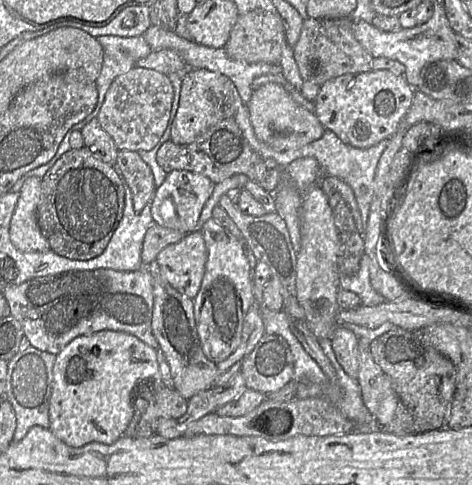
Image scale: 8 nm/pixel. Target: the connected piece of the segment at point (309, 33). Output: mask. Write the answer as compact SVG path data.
M350 18L315 20L305 19L299 39L292 47L293 57L304 81L322 85L328 80L350 73L371 71L374 59L353 34L354 21Z

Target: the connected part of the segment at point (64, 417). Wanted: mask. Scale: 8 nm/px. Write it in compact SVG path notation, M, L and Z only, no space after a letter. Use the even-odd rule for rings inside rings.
M99 331L91 335L80 336L72 340L63 350L56 355L53 367L52 392L49 402L49 430L62 442L70 447L82 447L90 443L102 443L111 445L124 436L124 433L134 415L134 395L141 390L141 397L146 391L154 397L156 391L164 386L158 363L159 350L145 344L134 335L118 331Z

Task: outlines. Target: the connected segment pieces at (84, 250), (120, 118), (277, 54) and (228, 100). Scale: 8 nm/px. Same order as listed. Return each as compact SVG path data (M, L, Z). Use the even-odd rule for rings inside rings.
M86 147L70 149L62 154L40 178L37 221L50 250L59 256L79 261L88 261L100 256L123 217L125 207L123 179L115 166L102 161Z
M134 67L113 80L96 118L101 127L112 137L118 150L149 151L160 143L169 126L173 99L174 88L168 75L152 69Z
M256 9L239 15L225 45L227 54L235 60L246 63L279 65L282 53L288 46L284 22L279 13Z
M190 68L182 76L180 98L175 117L170 124L170 141L188 145L211 126L234 117L243 101L231 79L204 68Z

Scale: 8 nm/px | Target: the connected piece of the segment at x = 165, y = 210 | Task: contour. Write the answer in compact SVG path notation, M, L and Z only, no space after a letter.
M174 170L168 173L164 182L157 188L151 204L153 224L184 234L199 230L201 212L211 197L214 187L214 182L197 173L185 170Z

